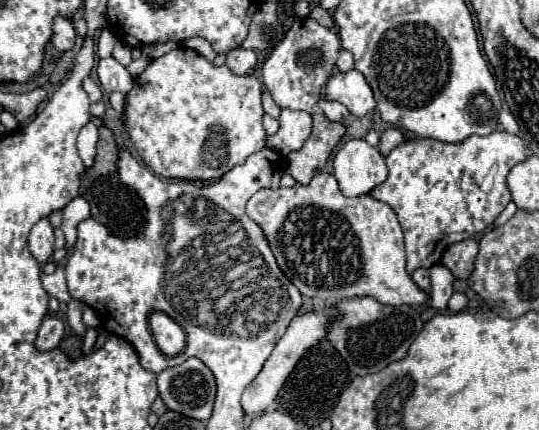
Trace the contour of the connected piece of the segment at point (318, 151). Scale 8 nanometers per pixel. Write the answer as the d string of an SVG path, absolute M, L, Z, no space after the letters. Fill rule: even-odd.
M314 113L310 137L302 149L292 151L286 157L286 173L290 173L300 185L310 183L310 179L324 169L332 149L338 145L344 133L344 123L328 121L322 113Z

